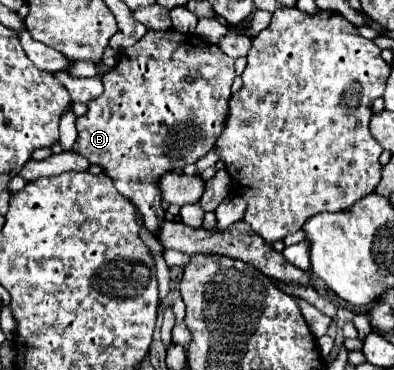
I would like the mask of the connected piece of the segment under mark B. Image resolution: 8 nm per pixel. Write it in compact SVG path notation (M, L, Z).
M150 29L136 45L118 53L116 67L102 77L104 93L88 103L86 115L76 119L78 139L72 151L84 155L90 163L104 167L104 173L112 177L116 189L142 213L144 225L154 237L158 237L160 225L166 217L158 183L162 175L196 163L214 147L226 125L234 77L234 59L230 59L218 45L212 45L196 35L178 33L174 29Z

